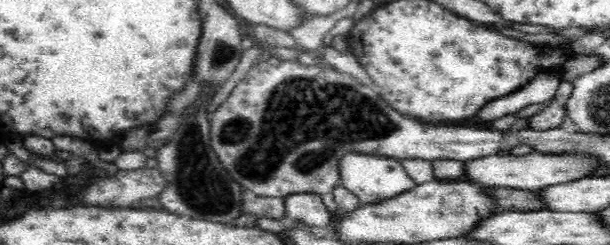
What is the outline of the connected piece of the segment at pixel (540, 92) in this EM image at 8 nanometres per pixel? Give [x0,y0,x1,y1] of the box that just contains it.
[478,72,559,124]

